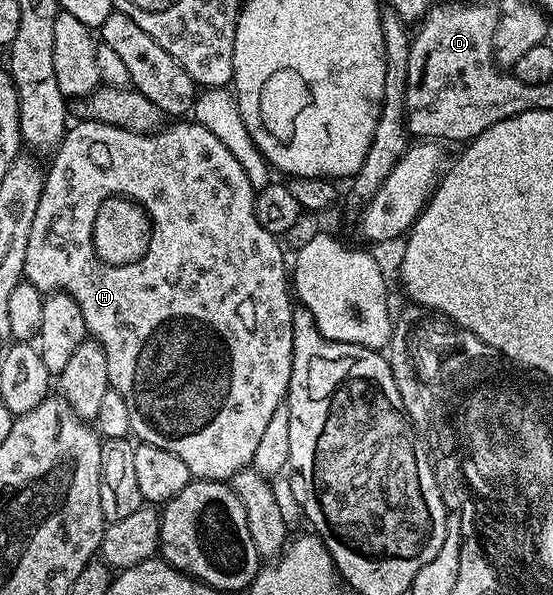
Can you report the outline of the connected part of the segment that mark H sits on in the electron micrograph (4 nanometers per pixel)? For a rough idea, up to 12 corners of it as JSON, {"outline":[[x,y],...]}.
{"outline":[[76,121],[23,276],[131,434],[252,465],[293,294],[200,122]]}

